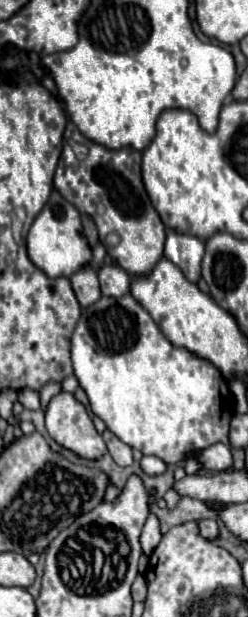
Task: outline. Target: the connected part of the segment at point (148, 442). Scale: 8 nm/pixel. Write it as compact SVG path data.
M131 294L117 298L117 302L115 298L101 296L83 310L71 336L71 360L75 378L87 394L93 414L131 448L157 456L165 464L177 464L189 456L197 456L215 442L227 444L229 424L223 420L221 410L223 374L209 360L199 358L187 348L173 346Z

